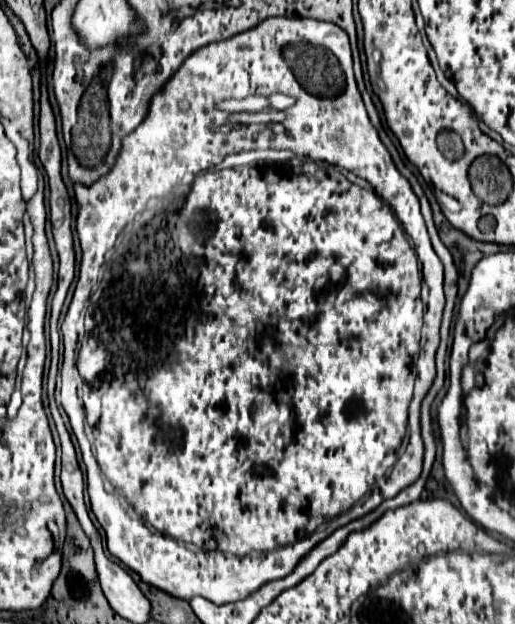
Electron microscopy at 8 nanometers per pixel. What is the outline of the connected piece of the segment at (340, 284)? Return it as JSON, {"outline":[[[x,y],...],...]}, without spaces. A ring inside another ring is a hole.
{"outline":[[[271,17],[271,19],[265,19],[265,21],[261,21],[261,23],[259,23],[259,25],[255,25],[255,27],[253,27],[253,29],[247,29],[247,31],[243,31],[243,33],[237,33],[237,35],[233,35],[233,37],[229,37],[229,39],[225,39],[225,41],[215,41],[215,43],[209,43],[209,45],[205,45],[205,47],[201,47],[201,49],[197,49],[197,51],[195,51],[195,53],[191,53],[191,55],[189,55],[189,57],[187,57],[187,59],[185,59],[185,61],[183,61],[183,65],[181,65],[181,67],[179,67],[179,69],[177,69],[177,71],[175,71],[175,73],[173,73],[173,75],[171,75],[171,77],[169,77],[169,81],[167,81],[167,83],[165,83],[165,85],[163,85],[163,87],[161,87],[161,89],[159,89],[159,93],[155,93],[155,95],[153,95],[153,97],[151,97],[151,105],[149,105],[149,111],[147,111],[147,117],[145,117],[145,119],[143,119],[143,121],[141,121],[141,125],[139,125],[139,127],[137,127],[137,129],[135,129],[135,131],[131,131],[131,133],[129,133],[129,135],[125,135],[125,137],[123,137],[123,141],[121,141],[121,151],[119,151],[119,155],[117,155],[117,161],[115,161],[115,165],[113,165],[113,169],[111,169],[111,171],[109,171],[109,173],[107,173],[107,175],[103,175],[103,177],[101,177],[101,179],[99,179],[99,181],[95,181],[95,183],[93,183],[93,185],[89,185],[89,187],[85,187],[85,185],[81,185],[81,183],[79,183],[79,185],[75,185],[75,197],[77,197],[77,203],[79,203],[79,215],[77,215],[77,233],[79,233],[79,241],[81,241],[81,251],[83,251],[83,257],[81,257],[81,265],[79,265],[79,279],[77,279],[77,285],[75,285],[75,293],[73,293],[73,299],[71,299],[71,305],[69,305],[69,309],[67,309],[67,313],[66,313],[66,315],[65,315],[65,321],[63,321],[63,325],[61,325],[61,331],[63,331],[63,345],[65,345],[65,353],[63,353],[63,365],[62,365],[62,371],[61,371],[61,392],[60,392],[60,404],[61,404],[61,406],[62,406],[62,408],[63,408],[63,409],[65,409],[65,413],[66,413],[66,414],[67,414],[67,417],[69,417],[69,421],[70,421],[70,424],[71,424],[71,429],[73,429],[73,433],[75,433],[75,437],[77,437],[77,441],[79,441],[79,447],[81,447],[81,453],[83,453],[83,463],[85,463],[85,465],[87,465],[87,491],[89,491],[89,499],[91,499],[91,509],[93,509],[93,513],[95,513],[95,517],[97,517],[97,521],[99,521],[99,523],[101,523],[101,527],[103,527],[103,529],[105,529],[105,535],[107,535],[107,549],[109,549],[109,553],[111,553],[111,555],[113,555],[113,557],[117,557],[117,559],[121,559],[121,561],[123,561],[123,563],[125,563],[125,565],[127,565],[127,567],[129,567],[129,569],[133,569],[133,571],[135,571],[135,573],[137,573],[137,575],[139,575],[139,577],[141,577],[141,579],[143,579],[143,581],[145,581],[145,583],[147,583],[147,585],[153,585],[153,587],[157,587],[157,589],[161,589],[161,591],[165,591],[165,593],[169,593],[169,595],[171,595],[171,597],[177,597],[177,599],[183,599],[183,601],[191,601],[191,599],[193,599],[193,597],[205,597],[205,599],[209,599],[209,601],[213,601],[213,603],[215,603],[215,605],[225,605],[225,603],[233,603],[233,601],[239,601],[239,599],[245,599],[245,597],[249,597],[249,595],[253,595],[253,593],[255,593],[255,591],[257,591],[257,589],[261,589],[261,587],[263,587],[263,585],[265,585],[265,583],[269,583],[269,581],[275,581],[275,579],[283,579],[283,577],[287,577],[287,575],[291,575],[291,573],[293,573],[293,569],[295,569],[295,565],[297,565],[297,563],[299,563],[299,561],[301,561],[301,559],[303,559],[303,557],[305,557],[305,555],[307,555],[307,553],[309,553],[309,551],[311,551],[311,549],[313,549],[313,547],[315,547],[315,545],[317,545],[317,543],[321,543],[321,541],[323,541],[323,539],[327,539],[327,537],[329,537],[329,535],[331,535],[331,533],[333,533],[333,531],[335,531],[335,529],[339,529],[339,527],[343,527],[343,525],[347,525],[347,523],[351,523],[351,521],[355,521],[355,519],[359,519],[359,517],[363,517],[363,515],[367,515],[367,513],[371,513],[371,511],[373,511],[373,509],[377,509],[377,507],[379,507],[379,505],[381,505],[381,503],[383,503],[383,501],[385,501],[385,499],[391,499],[391,497],[395,497],[395,495],[397,495],[397,493],[399,493],[399,491],[401,491],[401,489],[405,489],[405,487],[409,487],[409,485],[411,485],[411,483],[415,483],[415,481],[417,481],[417,479],[419,479],[419,475],[421,475],[421,469],[423,469],[423,439],[422,439],[422,438],[421,438],[421,428],[420,428],[420,411],[421,411],[421,403],[422,403],[422,400],[423,400],[423,397],[425,397],[425,395],[427,395],[427,391],[429,391],[429,389],[431,389],[431,385],[433,385],[433,379],[435,379],[435,376],[436,376],[436,364],[435,364],[435,354],[436,354],[436,351],[437,351],[437,349],[438,349],[438,347],[439,347],[439,344],[440,344],[440,326],[441,326],[441,321],[442,321],[442,319],[443,319],[443,309],[445,309],[445,295],[443,295],[443,265],[441,265],[441,261],[439,261],[439,257],[437,257],[437,255],[435,255],[435,251],[433,251],[433,247],[431,247],[431,241],[429,241],[429,233],[427,233],[427,227],[425,227],[425,221],[423,221],[423,217],[421,217],[421,211],[419,211],[419,199],[417,199],[417,197],[415,197],[415,193],[413,193],[413,189],[411,189],[411,185],[409,185],[409,181],[407,181],[407,179],[405,179],[405,177],[403,177],[403,175],[401,175],[401,173],[399,173],[399,171],[397,171],[397,167],[395,167],[395,165],[393,165],[393,161],[391,161],[391,155],[389,155],[389,151],[387,151],[387,149],[385,149],[385,145],[383,145],[383,143],[381,143],[381,139],[379,139],[379,135],[377,135],[377,131],[375,131],[375,127],[373,127],[373,125],[371,125],[371,121],[369,121],[369,117],[367,117],[367,111],[365,111],[365,105],[363,105],[363,99],[361,99],[361,93],[359,93],[359,89],[357,89],[357,83],[355,83],[355,77],[353,77],[353,61],[351,61],[351,47],[349,47],[349,37],[347,37],[347,33],[345,33],[345,31],[343,31],[343,29],[339,29],[339,27],[337,27],[337,25],[335,25],[335,23],[323,23],[323,21],[315,21],[315,19],[301,19],[301,17],[293,17],[293,19],[289,19],[289,17]],[[289,61],[295,61],[295,65],[299,65],[299,67],[305,67],[305,69],[303,69],[303,71],[305,71],[305,75],[309,75],[309,77],[307,77],[307,81],[303,81],[303,77],[297,77],[297,73],[293,73],[293,69],[291,69],[291,65],[289,65]],[[251,94],[257,94],[257,95],[256,95],[256,96],[257,96],[257,97],[259,97],[259,95],[261,95],[261,96],[266,96],[266,97],[269,97],[269,96],[271,96],[271,95],[275,95],[275,94],[282,94],[282,95],[283,95],[283,94],[285,94],[285,95],[288,95],[288,96],[291,96],[291,97],[293,97],[293,98],[295,98],[295,103],[294,103],[294,104],[293,104],[293,105],[292,105],[292,106],[290,106],[290,107],[289,107],[289,108],[287,108],[287,109],[285,109],[285,110],[276,110],[276,109],[275,109],[275,108],[274,108],[274,107],[276,107],[276,106],[272,106],[272,105],[270,105],[270,104],[269,104],[269,105],[268,105],[268,107],[266,107],[266,108],[265,108],[265,109],[263,109],[263,110],[260,110],[260,111],[256,111],[256,112],[248,112],[248,113],[261,113],[261,112],[264,112],[264,111],[270,111],[270,110],[274,110],[274,111],[284,111],[284,112],[285,112],[285,114],[286,114],[286,118],[285,118],[285,123],[283,123],[283,125],[285,125],[285,133],[287,133],[287,135],[291,135],[291,137],[289,137],[289,139],[273,139],[273,143],[271,143],[271,147],[275,147],[275,149],[291,149],[291,151],[295,151],[295,153],[297,153],[297,155],[307,155],[307,157],[303,157],[303,156],[297,156],[297,155],[296,155],[296,156],[295,156],[295,157],[294,157],[294,158],[292,158],[292,159],[289,159],[289,161],[275,161],[275,162],[265,162],[265,161],[266,161],[266,160],[267,160],[267,158],[266,158],[266,156],[267,156],[267,155],[268,155],[268,152],[267,152],[267,151],[269,151],[269,149],[272,149],[272,148],[268,148],[268,149],[266,149],[266,150],[255,150],[255,149],[252,149],[252,150],[249,150],[249,151],[243,151],[243,152],[240,152],[240,149],[238,149],[238,150],[237,150],[237,151],[238,151],[238,152],[237,152],[237,153],[234,153],[234,154],[231,154],[231,155],[229,155],[229,151],[227,151],[227,143],[225,143],[225,139],[227,139],[227,135],[223,135],[223,133],[213,133],[213,127],[221,127],[221,125],[227,125],[227,123],[229,123],[229,121],[228,121],[228,117],[229,117],[229,116],[230,116],[230,115],[231,115],[231,114],[235,114],[235,113],[228,113],[228,112],[226,112],[226,111],[217,111],[217,109],[213,109],[213,103],[217,103],[217,101],[225,101],[225,99],[243,99],[243,97],[247,97],[247,95],[251,95]],[[345,167],[347,167],[347,169],[349,169],[349,171],[353,171],[353,173],[355,173],[355,175],[357,175],[357,177],[361,177],[361,179],[365,179],[365,181],[369,181],[369,183],[371,183],[371,185],[373,185],[373,187],[375,187],[375,191],[377,191],[377,193],[379,193],[379,195],[375,195],[375,193],[373,193],[373,191],[371,191],[371,189],[363,189],[363,187],[361,187],[361,185],[357,185],[357,183],[353,183],[353,181],[349,181],[349,179],[347,179],[347,177],[345,177],[345,175],[343,175],[343,173],[341,173],[341,171],[347,171],[347,169],[345,169]],[[185,173],[195,173],[195,179],[193,179],[193,181],[191,181],[191,183],[189,183],[189,185],[181,185],[181,181],[179,181],[179,183],[177,183],[177,179],[183,179],[183,175],[185,175]],[[223,237],[225,237],[225,241],[227,241],[227,245],[221,245],[221,239],[223,239]],[[179,255],[187,255],[187,259],[189,259],[189,257],[195,257],[195,259],[191,259],[191,263],[187,263],[187,261],[185,261],[185,263],[183,263],[183,261],[181,261],[181,263],[179,263]],[[159,263],[167,263],[167,269],[163,269],[163,273],[159,273]],[[147,303],[149,303],[149,319],[147,319],[147,317],[145,317],[145,315],[143,315],[143,313],[141,313],[141,311],[143,311],[143,307],[147,307]],[[421,327],[423,327],[423,349],[421,349],[421,355],[419,355],[419,343],[417,343],[417,333],[419,333],[419,339],[421,339]],[[363,337],[369,337],[369,341],[367,341],[367,345],[363,345],[363,343],[361,343],[361,339],[363,339]],[[171,341],[175,341],[175,357],[171,357]],[[413,355],[419,355],[419,359],[417,359],[417,371],[419,371],[419,375],[417,375],[417,381],[415,381],[415,375],[413,375],[413,367],[411,367],[411,361],[413,361]],[[163,361],[175,361],[175,373],[151,373],[151,369],[155,369],[155,365],[159,365],[159,369],[163,369]],[[407,411],[409,411],[409,443],[407,443],[407,447],[405,447],[405,451],[403,451],[403,453],[401,453],[401,455],[399,455],[399,449],[401,449],[401,443],[403,443],[403,437],[405,437],[405,433],[407,433]],[[85,419],[87,419],[87,423],[89,423],[89,427],[91,427],[91,429],[93,429],[93,437],[95,437],[95,439],[93,439],[93,445],[95,445],[95,453],[93,453],[93,449],[91,449],[91,443],[89,443],[89,439],[87,439],[87,437],[85,437],[85,433],[83,433],[83,425],[85,425]],[[211,429],[217,429],[217,437],[207,437],[207,433],[211,433]],[[215,441],[219,441],[219,449],[235,449],[235,453],[231,453],[231,457],[219,457],[219,449],[215,449]],[[219,461],[223,461],[223,465],[227,465],[227,469],[223,469],[223,473],[219,473]],[[283,465],[287,465],[287,467],[289,467],[289,469],[287,469],[287,471],[285,471],[285,469],[283,469]]]}

